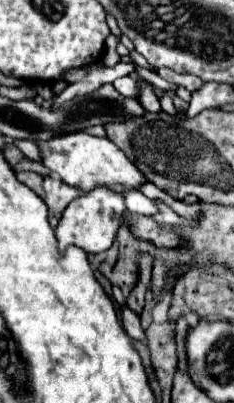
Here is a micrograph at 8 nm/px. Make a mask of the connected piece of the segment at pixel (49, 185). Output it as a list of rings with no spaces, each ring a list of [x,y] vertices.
[[[19,172],[17,178],[45,200],[45,204],[49,206],[49,224],[53,228],[59,224],[59,218],[61,218],[63,210],[67,208],[67,204],[73,198],[83,194],[81,188],[69,186],[63,180],[53,178],[53,176],[41,176],[35,172]]]

